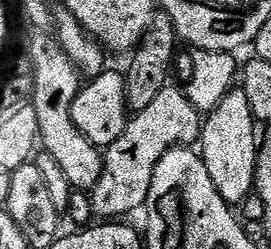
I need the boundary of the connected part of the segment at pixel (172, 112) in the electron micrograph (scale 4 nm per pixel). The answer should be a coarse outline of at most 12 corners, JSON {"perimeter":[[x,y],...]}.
{"perimeter":[[165,86],[104,151],[102,219],[148,203],[168,150],[200,139],[202,111]]}

